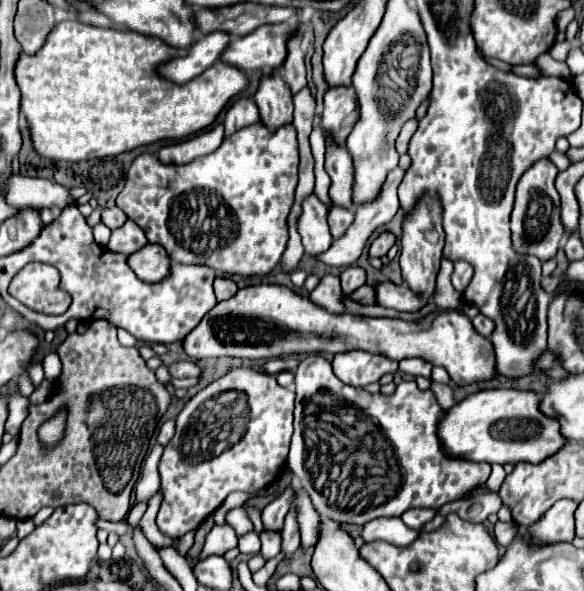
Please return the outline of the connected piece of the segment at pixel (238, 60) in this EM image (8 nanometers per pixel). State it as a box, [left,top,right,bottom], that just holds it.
[219,19,297,71]

